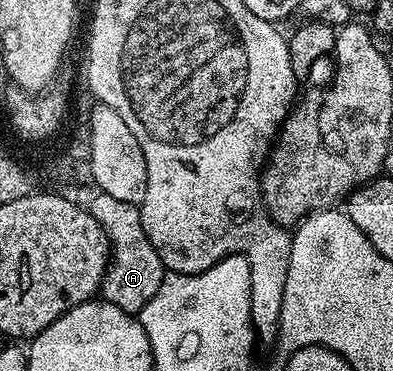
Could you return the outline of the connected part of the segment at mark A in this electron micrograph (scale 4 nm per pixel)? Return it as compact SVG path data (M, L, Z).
M99 192L93 194L90 209L94 220L98 220L106 232L110 247L110 261L102 287L103 301L122 308L127 314L139 315L140 310L150 304L154 292L158 292L166 273L164 265L158 252L154 252L154 244L150 244L150 236L146 236L146 228L142 228L139 205Z

